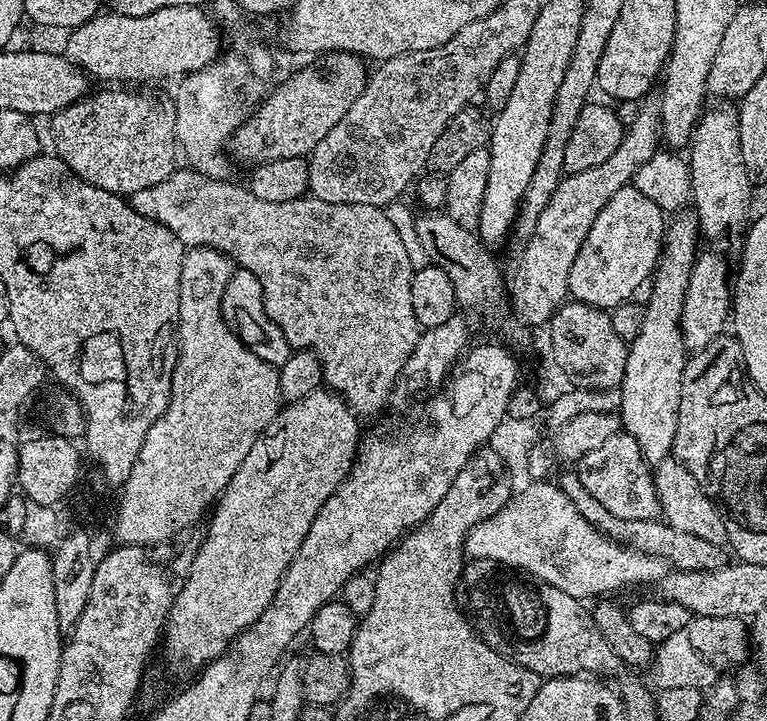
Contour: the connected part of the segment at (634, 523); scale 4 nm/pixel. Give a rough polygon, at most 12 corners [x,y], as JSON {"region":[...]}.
{"region":[[564,470],[558,486],[604,536],[681,572],[726,562],[714,542],[663,519],[618,518]]}

